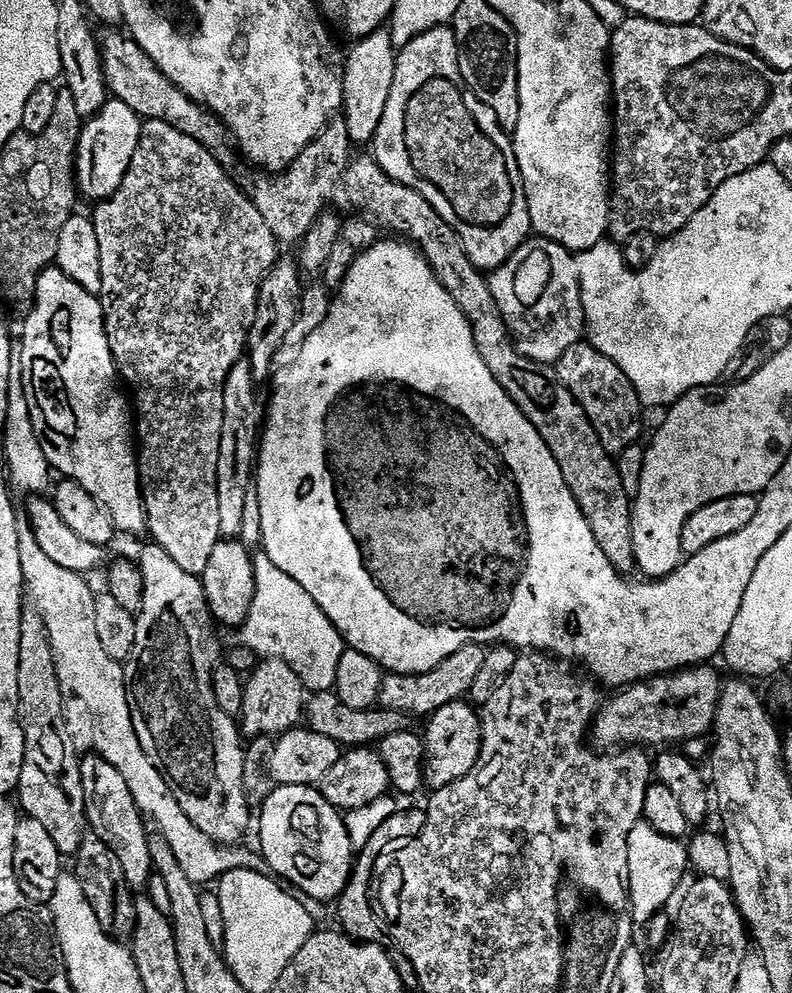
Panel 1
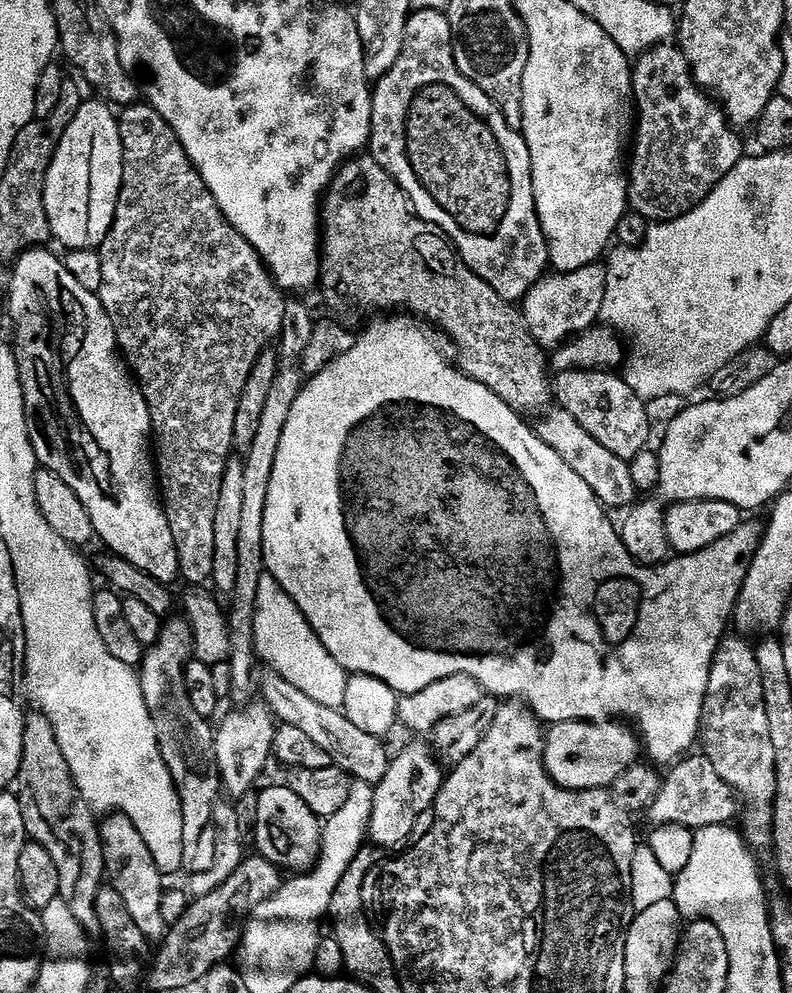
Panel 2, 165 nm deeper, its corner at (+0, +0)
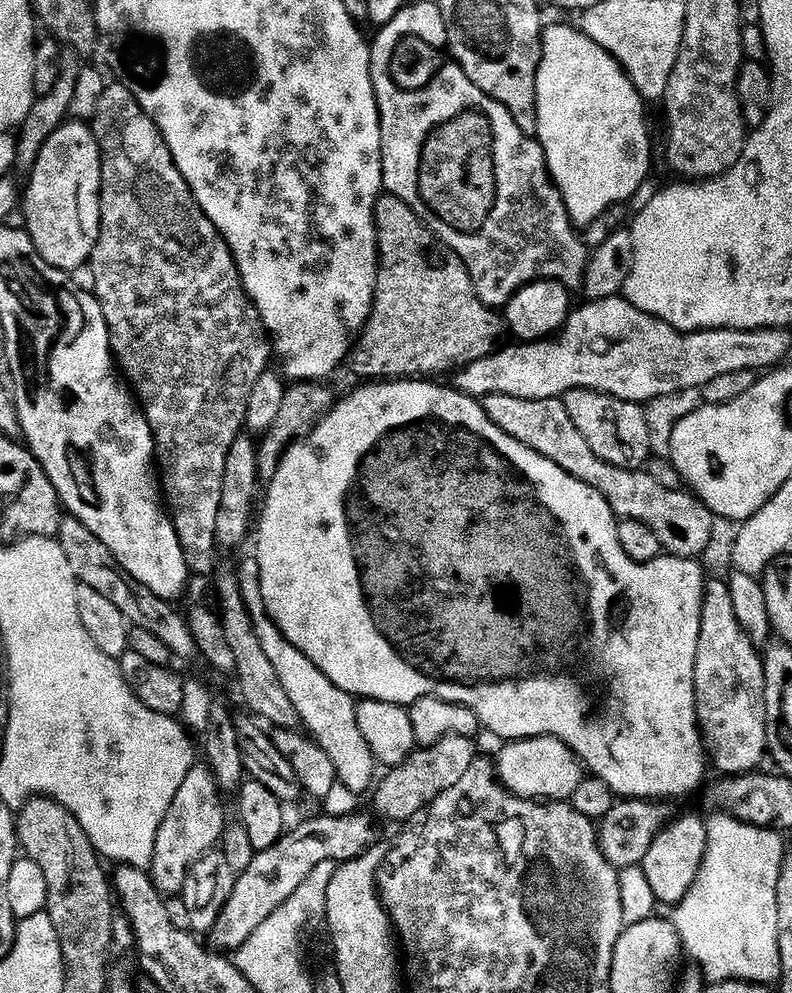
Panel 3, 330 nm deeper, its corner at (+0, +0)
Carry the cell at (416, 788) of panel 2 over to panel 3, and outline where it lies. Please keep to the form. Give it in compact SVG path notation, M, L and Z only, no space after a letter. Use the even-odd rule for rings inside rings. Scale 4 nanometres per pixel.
M361 814L319 815L314 817L313 820L302 821L293 832L291 829L287 834L281 836L274 846L256 853L254 862L250 862L250 866L246 866L246 870L237 875L234 890L230 894L218 922L212 927L210 933L213 944L211 944L211 947L213 949L224 954L235 953L251 938L258 926L266 921L266 918L270 918L270 914L274 914L278 910L278 906L286 903L287 899L302 886L302 882L309 878L316 866L328 861L343 862L353 860L377 843L378 837L376 837L375 830L372 829L372 820L368 816L360 816Z

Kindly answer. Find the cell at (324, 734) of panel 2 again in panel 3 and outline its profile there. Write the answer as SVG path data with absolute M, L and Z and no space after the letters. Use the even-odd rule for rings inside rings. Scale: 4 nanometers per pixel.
M221 563L215 573L215 580L216 596L220 599L220 608L218 607L220 621L226 630L227 642L234 650L234 662L236 663L234 679L240 683L240 696L244 699L245 706L253 712L249 712L253 717L259 718L261 721L269 720L276 728L299 729L301 727L300 715L294 710L294 706L278 678L278 672L274 670L274 666L270 666L270 658L266 658L266 652L260 645L255 619L248 613L248 607L240 589L237 569L233 565L231 568L230 565Z

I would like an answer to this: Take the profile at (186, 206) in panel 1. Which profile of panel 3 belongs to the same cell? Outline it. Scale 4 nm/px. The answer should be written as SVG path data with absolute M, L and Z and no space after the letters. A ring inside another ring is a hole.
M119 82L109 83L105 87L102 98L98 101L96 117L90 122L90 127L96 135L102 154L102 186L104 187L100 195L100 233L90 261L90 267L94 270L94 286L96 287L94 295L104 311L108 333L112 335L112 354L115 363L123 379L134 389L142 405L142 411L148 418L148 424L152 427L152 436L156 439L154 460L158 465L159 479L162 481L162 496L166 501L167 511L172 517L174 530L178 534L178 542L184 547L188 571L193 577L208 575L211 577L218 568L216 527L218 526L218 510L222 506L222 478L226 474L226 454L230 454L230 446L234 446L237 436L241 435L245 427L244 419L246 406L250 402L250 392L254 390L254 382L258 382L258 378L262 378L262 374L269 371L271 364L268 363L274 360L274 345L267 330L264 329L258 310L246 294L230 246L225 242L221 232L216 229L214 222L206 218L202 206L198 206L186 178L182 178L170 154L170 146L166 146L158 126L144 113L142 106L138 106L134 94L130 94L130 90L126 90L126 86L122 86Z

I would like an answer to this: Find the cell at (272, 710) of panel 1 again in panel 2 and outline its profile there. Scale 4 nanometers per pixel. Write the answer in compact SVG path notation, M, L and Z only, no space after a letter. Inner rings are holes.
M252 702L236 710L221 722L216 733L216 757L220 771L220 783L229 797L239 798L257 786L256 779L264 772L264 767L274 756L276 746L276 730L278 721L272 709L264 702Z

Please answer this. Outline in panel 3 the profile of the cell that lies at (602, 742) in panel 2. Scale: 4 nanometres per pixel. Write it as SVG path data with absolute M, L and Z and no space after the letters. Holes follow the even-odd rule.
M533 736L531 740L513 740L503 745L498 760L498 779L509 792L523 800L540 802L571 801L574 790L586 779L586 769L574 753L553 736Z

